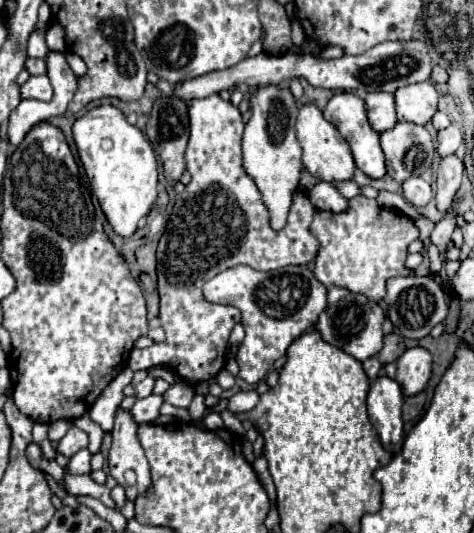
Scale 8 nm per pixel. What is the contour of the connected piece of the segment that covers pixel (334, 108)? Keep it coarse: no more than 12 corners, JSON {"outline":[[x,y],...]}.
{"outline":[[338,93],[324,107],[348,141],[356,167],[382,179],[380,135],[368,123],[364,101]]}

